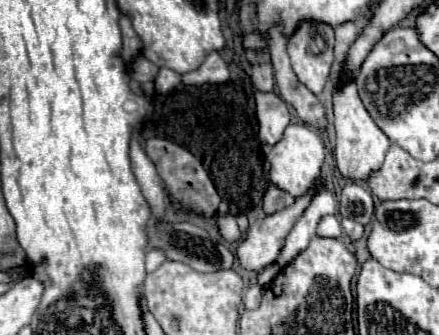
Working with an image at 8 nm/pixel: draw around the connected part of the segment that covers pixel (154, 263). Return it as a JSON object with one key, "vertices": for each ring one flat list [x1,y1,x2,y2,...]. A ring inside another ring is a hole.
{"vertices":[[153,248,153,250,149,250,149,254,147,254,147,260,145,260,145,266,147,266,147,272,153,272,153,270,157,270,163,262,165,262,167,258,165,258,165,252,163,250,157,250,157,248]]}

